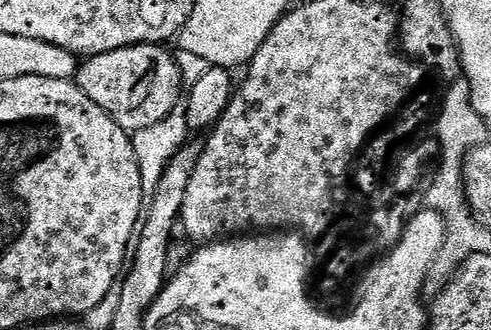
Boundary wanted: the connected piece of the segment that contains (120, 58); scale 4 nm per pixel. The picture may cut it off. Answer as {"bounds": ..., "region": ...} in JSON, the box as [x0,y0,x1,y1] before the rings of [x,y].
{"bounds":[77,43,183,133],"region":[[[140,43],[111,53],[88,56],[78,66],[77,87],[106,111],[123,130],[134,133],[162,121],[182,102],[183,82],[179,65],[168,46]]]}

